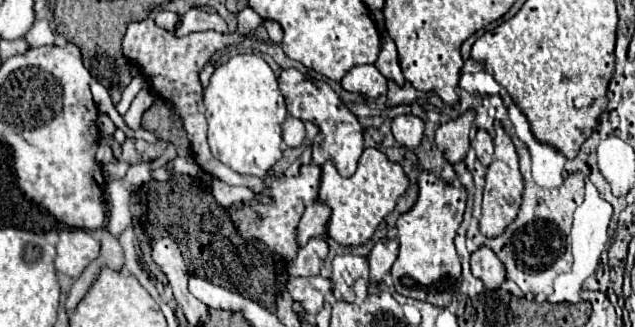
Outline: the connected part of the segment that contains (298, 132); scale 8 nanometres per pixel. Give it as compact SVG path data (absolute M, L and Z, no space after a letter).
M287 117L283 121L283 141L287 147L299 147L305 139L305 125L301 119L295 119L295 117Z

